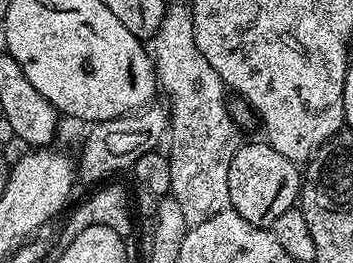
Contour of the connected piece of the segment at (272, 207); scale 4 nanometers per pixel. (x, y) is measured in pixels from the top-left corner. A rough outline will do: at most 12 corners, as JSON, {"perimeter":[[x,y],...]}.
{"perimeter":[[243,142],[228,168],[230,206],[269,228],[299,202],[299,164]]}

